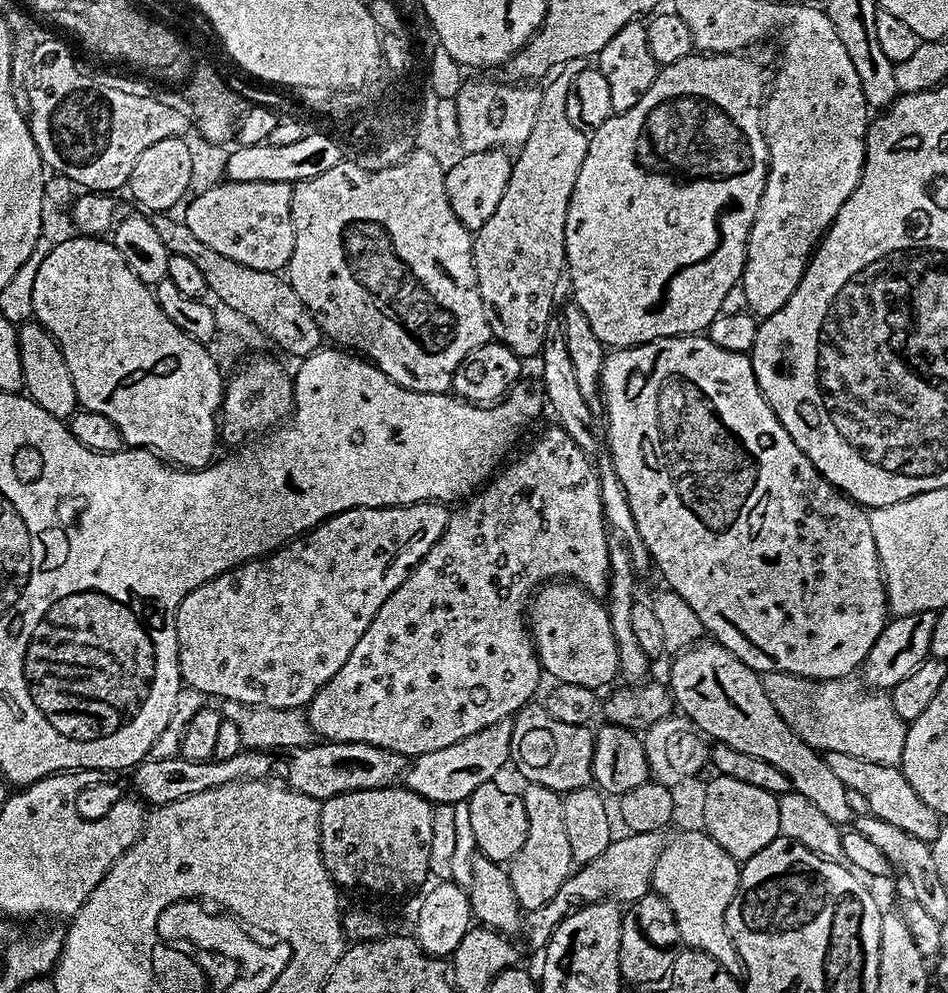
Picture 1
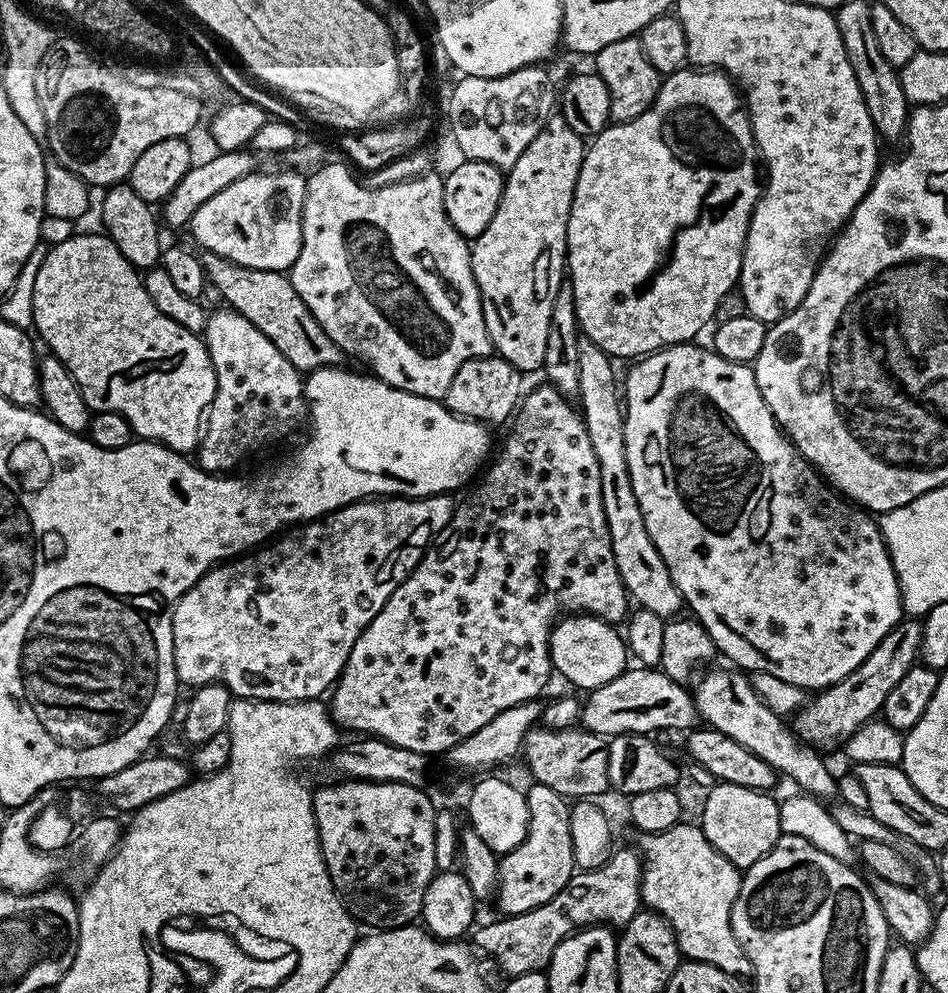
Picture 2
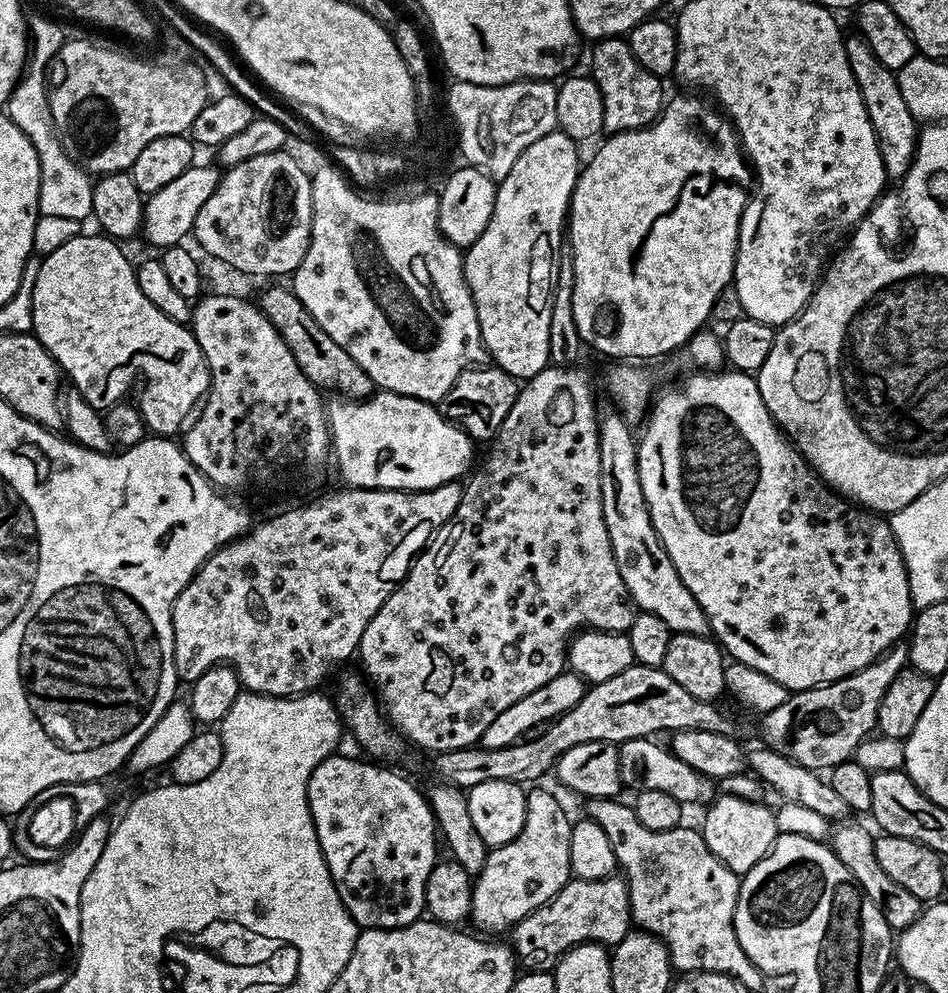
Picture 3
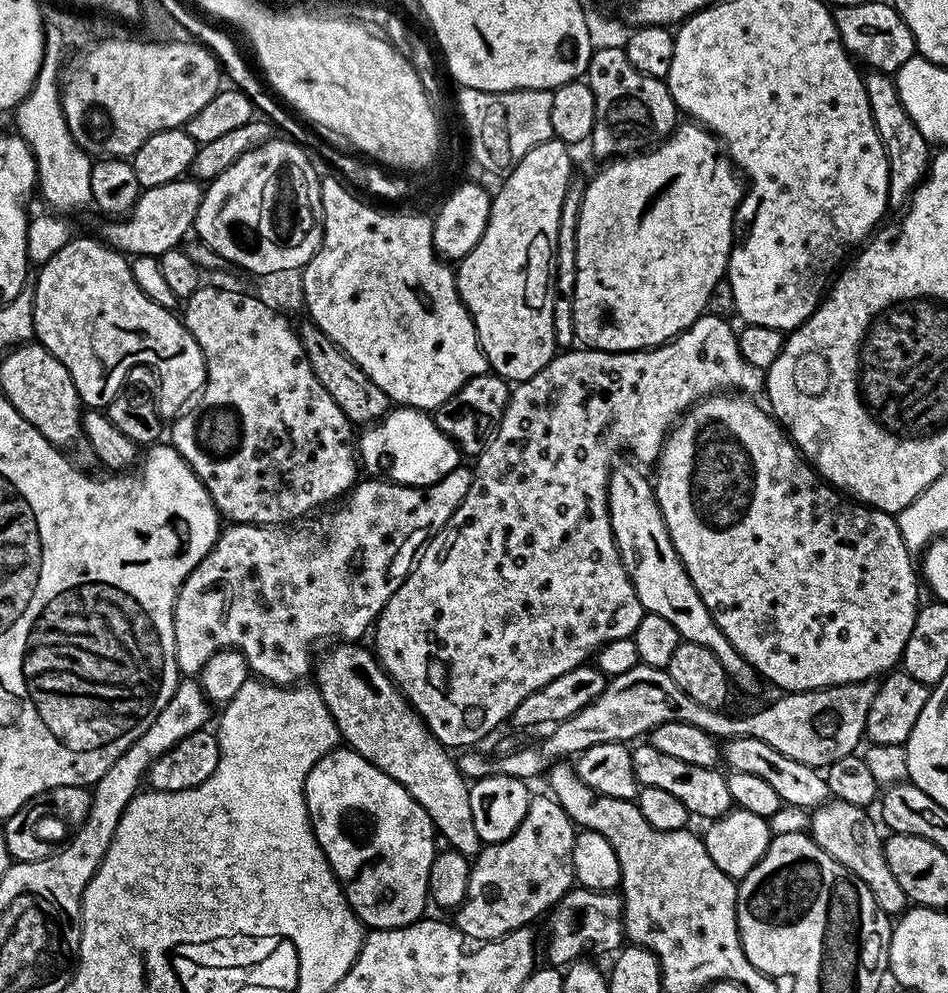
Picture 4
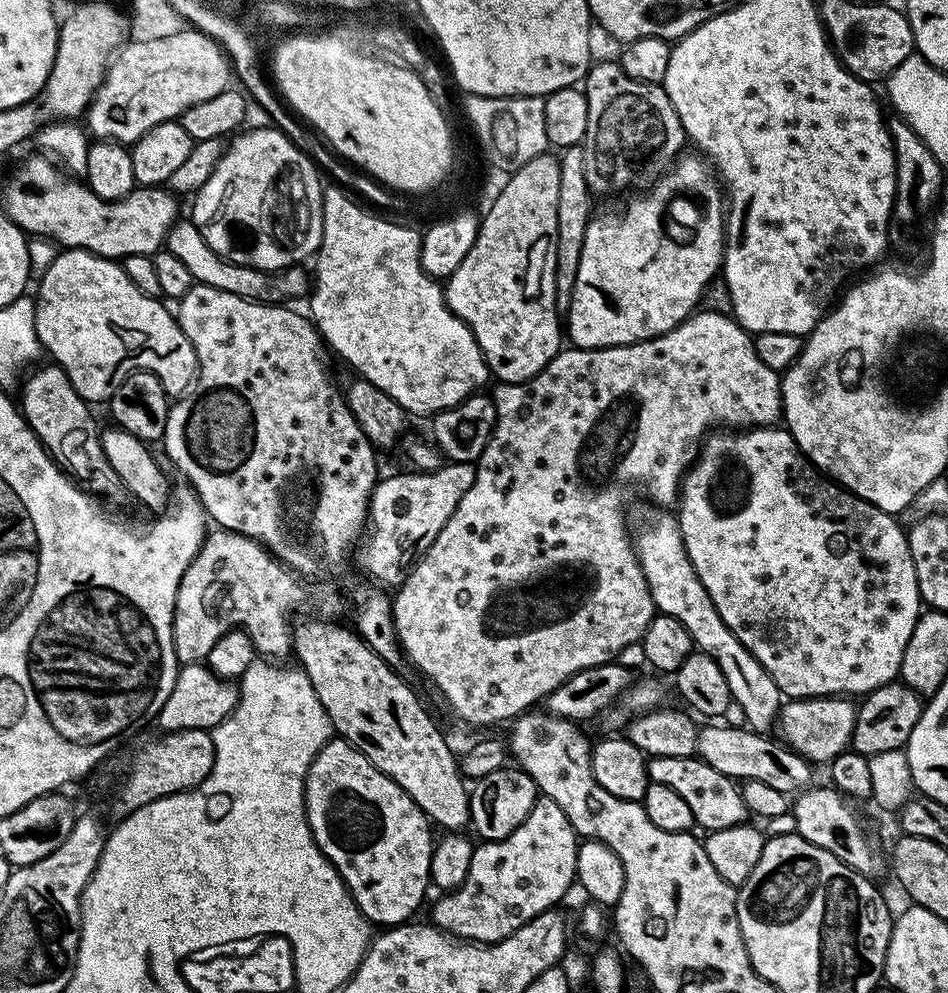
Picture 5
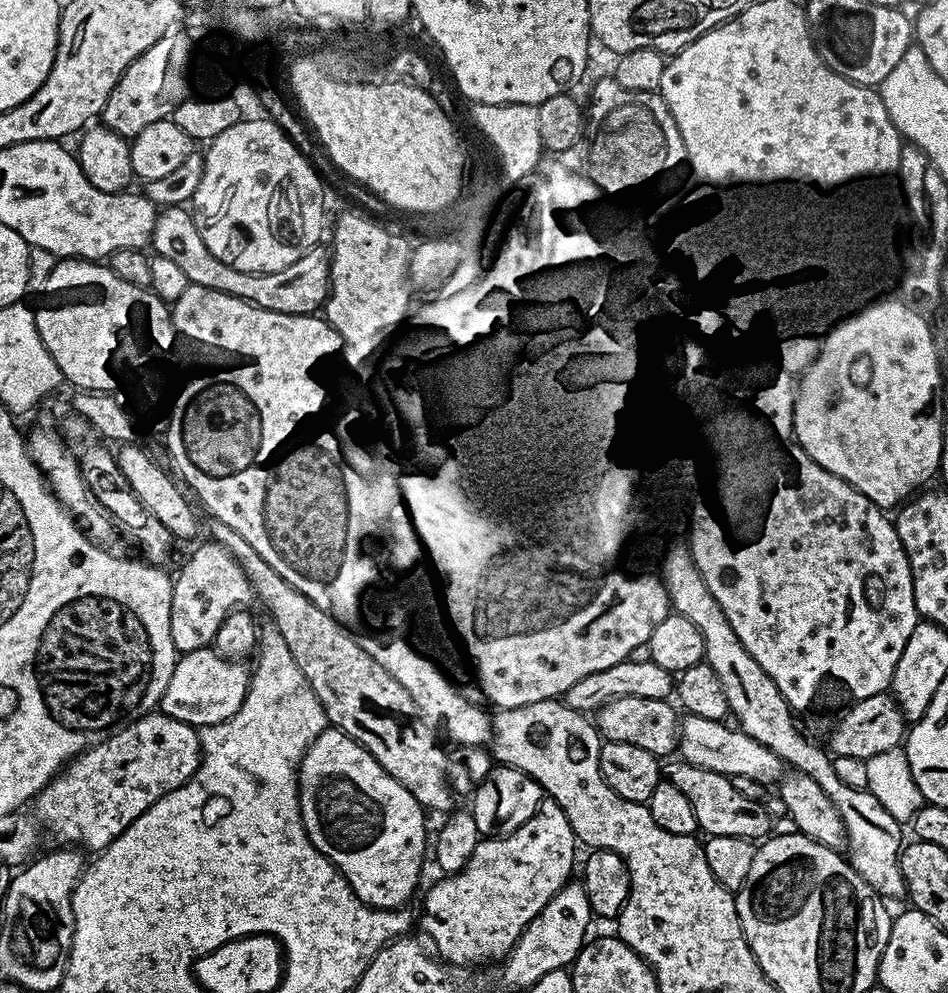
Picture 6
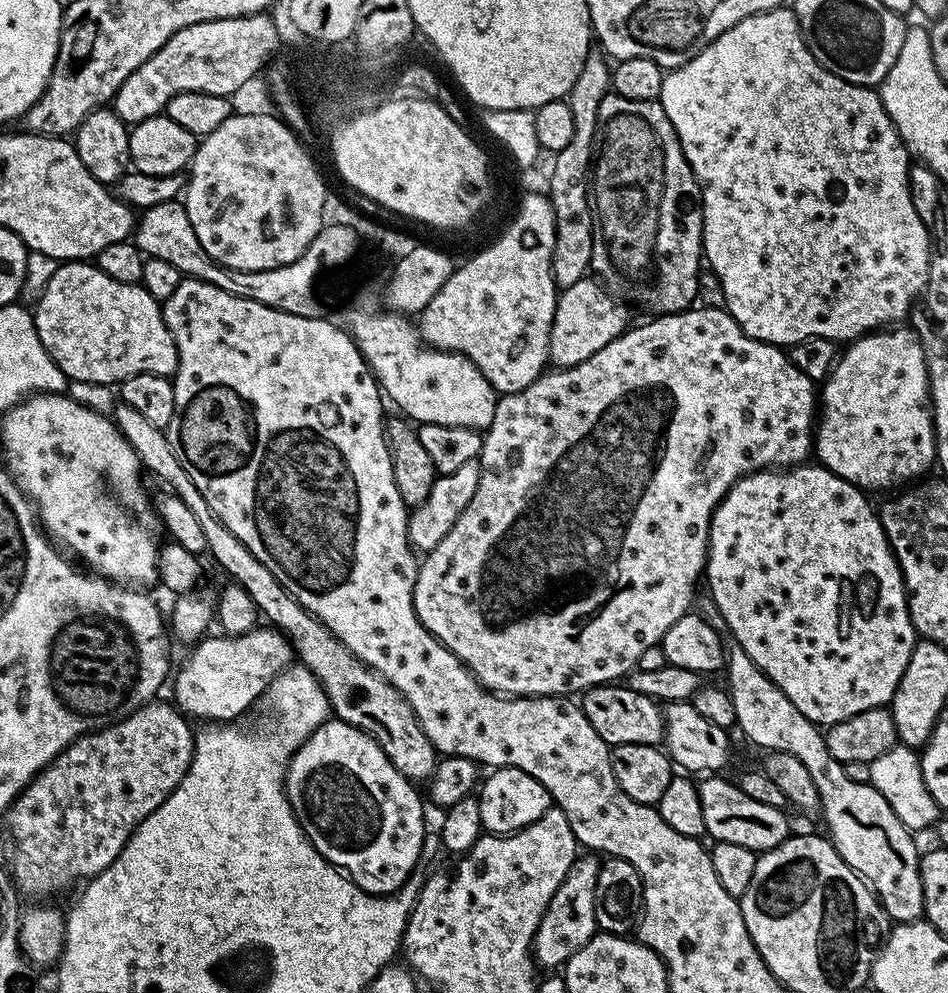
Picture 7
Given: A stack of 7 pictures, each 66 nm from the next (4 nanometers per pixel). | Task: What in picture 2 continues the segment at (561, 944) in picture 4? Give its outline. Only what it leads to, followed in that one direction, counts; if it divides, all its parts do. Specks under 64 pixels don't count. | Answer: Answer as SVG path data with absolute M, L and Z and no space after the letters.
M617 847L602 866L577 871L569 878L568 885L550 898L550 902L542 902L542 906L517 916L505 915L500 918L504 920L492 920L480 929L477 927L471 933L471 943L486 955L493 956L505 977L547 969L556 947L573 932L589 926L607 926L613 930L625 928L630 918L642 910L641 875L639 851Z

